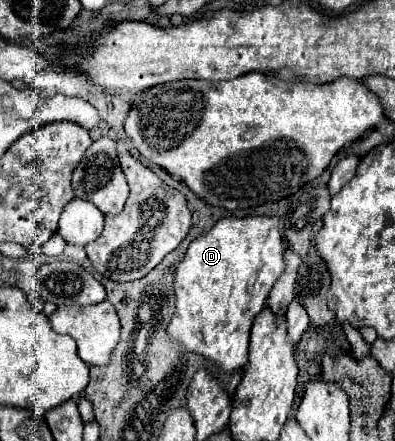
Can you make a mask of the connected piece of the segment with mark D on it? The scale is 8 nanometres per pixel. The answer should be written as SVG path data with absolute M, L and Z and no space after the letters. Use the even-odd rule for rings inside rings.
M221 218L207 234L191 242L185 258L177 264L173 274L175 292L175 314L167 326L167 336L171 342L181 346L185 352L193 352L205 360L219 366L221 372L231 374L247 364L249 330L253 320L263 312L269 292L273 290L279 274L283 272L283 238L279 232L277 218ZM211 334L225 334L225 348Z

